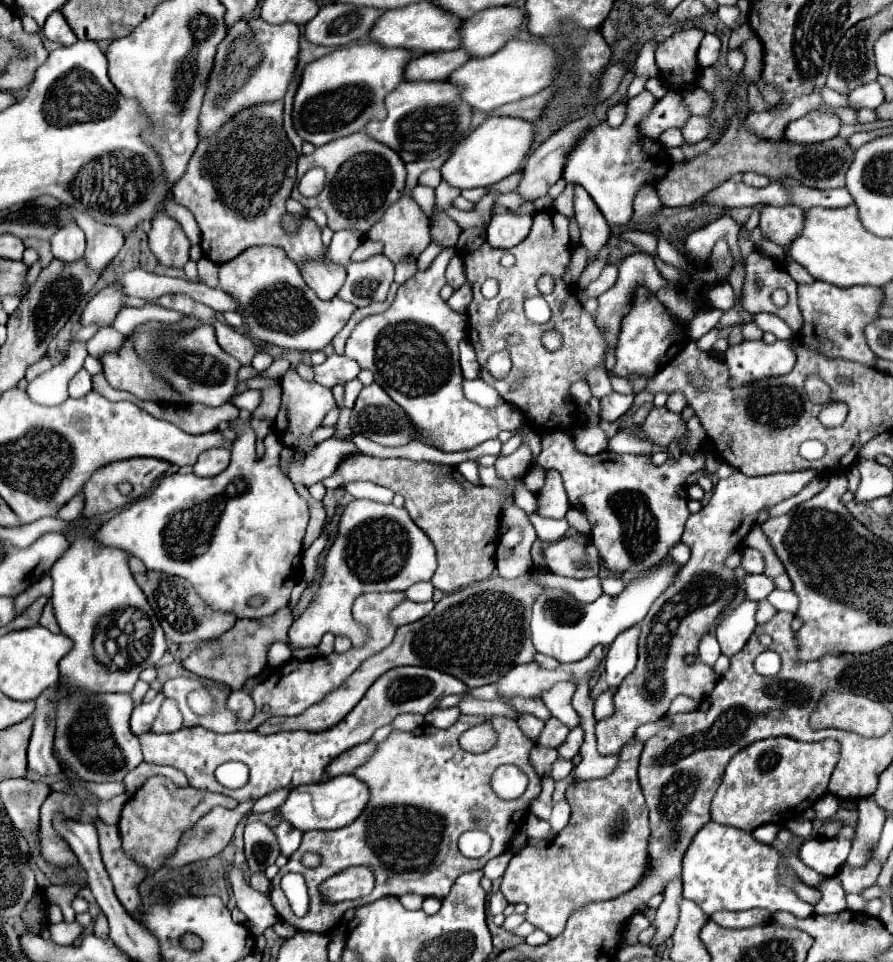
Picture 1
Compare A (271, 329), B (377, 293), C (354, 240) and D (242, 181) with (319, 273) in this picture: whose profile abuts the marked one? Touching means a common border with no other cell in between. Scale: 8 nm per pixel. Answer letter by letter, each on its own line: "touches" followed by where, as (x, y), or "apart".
A: touches (312, 289)
B: touches (343, 282)
C: touches (332, 261)
D: touches (312, 258)

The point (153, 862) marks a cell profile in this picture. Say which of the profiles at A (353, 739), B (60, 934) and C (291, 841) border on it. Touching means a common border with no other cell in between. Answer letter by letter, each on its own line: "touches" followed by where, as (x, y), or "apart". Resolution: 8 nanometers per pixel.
A: touches (214, 792)
B: apart
C: apart

